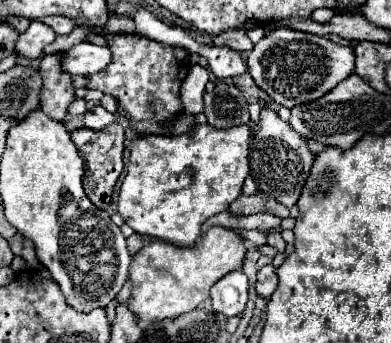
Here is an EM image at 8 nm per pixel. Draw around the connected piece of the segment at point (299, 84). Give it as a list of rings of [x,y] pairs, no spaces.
[[[274,28],[268,32],[246,58],[248,74],[274,102],[286,108],[312,102],[354,72],[354,50],[334,44],[316,34],[304,34],[292,28]]]

